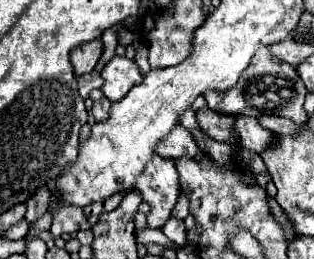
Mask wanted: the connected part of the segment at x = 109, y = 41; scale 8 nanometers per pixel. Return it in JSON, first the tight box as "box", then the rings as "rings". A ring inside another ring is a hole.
{"box":[96,24,122,72],"rings":[[[118,24],[116,28],[108,28],[104,34],[102,34],[102,40],[104,40],[104,54],[100,56],[100,60],[98,60],[98,64],[96,64],[96,70],[100,72],[112,58],[114,58],[114,54],[116,54],[116,46],[118,46],[118,30],[122,28],[122,24]]]}

